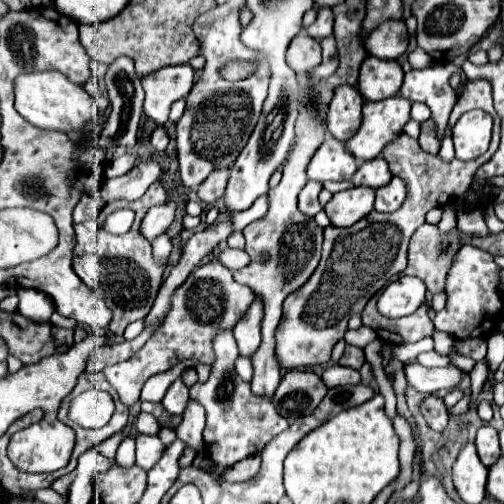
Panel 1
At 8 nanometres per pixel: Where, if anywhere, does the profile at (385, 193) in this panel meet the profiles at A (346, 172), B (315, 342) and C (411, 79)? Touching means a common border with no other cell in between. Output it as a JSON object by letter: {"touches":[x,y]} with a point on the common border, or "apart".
{"A":"apart","B":{"touches":[403,199]},"C":"apart"}

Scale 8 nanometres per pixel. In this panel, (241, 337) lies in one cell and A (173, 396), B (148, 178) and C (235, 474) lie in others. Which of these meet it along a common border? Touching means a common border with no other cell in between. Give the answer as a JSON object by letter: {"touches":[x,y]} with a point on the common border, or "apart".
{"A":"apart","B":"apart","C":"apart"}

